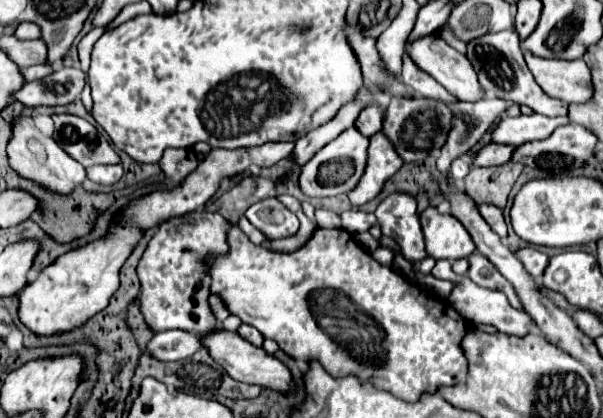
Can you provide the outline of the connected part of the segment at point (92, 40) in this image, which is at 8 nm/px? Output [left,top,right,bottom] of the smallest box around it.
[78,26,106,73]

